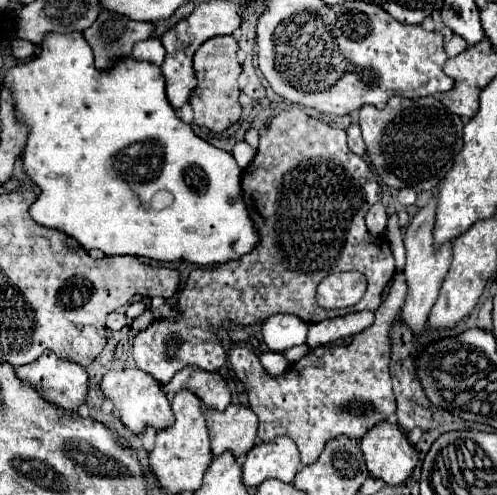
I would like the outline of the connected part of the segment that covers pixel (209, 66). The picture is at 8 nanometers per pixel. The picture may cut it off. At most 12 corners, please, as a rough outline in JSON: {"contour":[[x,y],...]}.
{"contour":[[232,35],[196,51],[194,123],[220,133],[240,119],[242,67]]}

